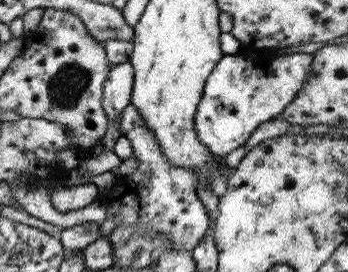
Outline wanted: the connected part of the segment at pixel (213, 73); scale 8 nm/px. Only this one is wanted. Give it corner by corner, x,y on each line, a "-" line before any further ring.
246,51
223,54
205,78
202,96
193,117
195,136
210,153
224,157
242,146
263,122
280,116
293,102
306,75
312,54
274,54
266,62
250,61

